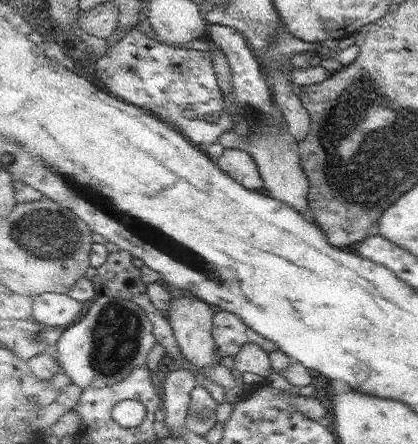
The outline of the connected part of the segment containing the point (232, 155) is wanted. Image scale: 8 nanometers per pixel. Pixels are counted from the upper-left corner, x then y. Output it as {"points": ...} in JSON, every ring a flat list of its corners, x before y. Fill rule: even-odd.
{"points":[[225,149,218,159,218,164,236,180,247,185,249,189,266,186,259,164,248,149]]}

